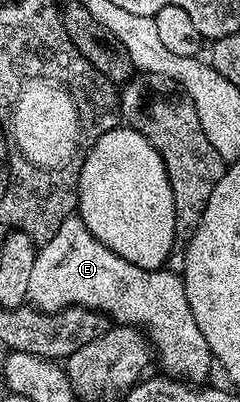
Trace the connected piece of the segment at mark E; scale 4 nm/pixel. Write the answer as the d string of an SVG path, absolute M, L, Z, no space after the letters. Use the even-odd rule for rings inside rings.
M73 214L69 218L65 218L65 222L61 222L61 230L57 230L57 234L53 234L53 238L49 238L47 244L42 245L35 253L35 261L33 262L33 271L29 281L28 301L40 312L60 312L62 308L93 308L104 312L116 325L129 324L142 330L147 339L151 341L154 355L157 357L159 364L166 375L182 380L188 384L196 386L202 385L203 380L210 374L213 369L213 357L209 350L209 342L205 342L205 334L201 334L201 326L197 326L197 318L193 318L193 310L189 310L189 298L185 298L185 286L183 285L183 277L178 271L167 272L166 267L162 268L142 268L141 266L133 266L133 262L125 262L125 258L121 258L121 254L115 254L113 250L109 250L109 246L105 246L97 238L93 238L93 234L85 226L85 222L78 214Z

